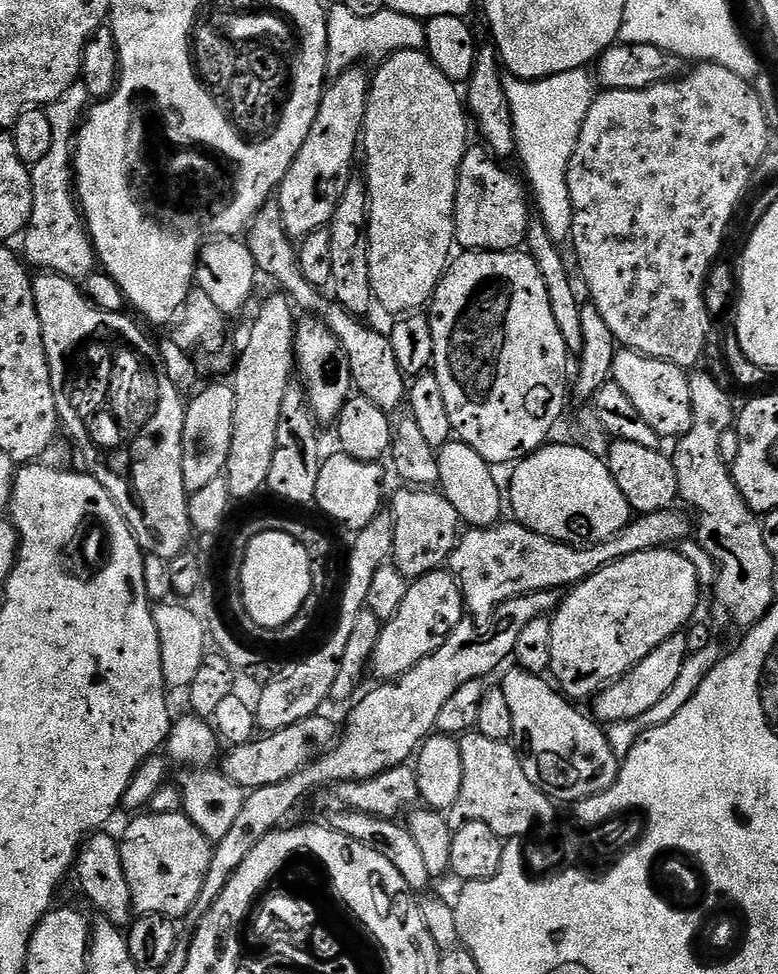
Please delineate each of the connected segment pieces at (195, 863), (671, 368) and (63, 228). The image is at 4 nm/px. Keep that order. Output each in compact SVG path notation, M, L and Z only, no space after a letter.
M149 811L129 820L132 821L124 836L119 837L119 842L122 870L126 870L126 882L130 882L133 909L140 914L149 912L173 918L184 916L198 899L202 882L206 882L213 841L205 838L202 830L198 830L198 826L194 826L183 811L174 814Z
M620 348L612 363L611 383L622 386L626 398L634 402L638 414L662 438L679 438L692 428L689 373L662 358L650 358L629 348Z
M82 82L70 85L53 104L47 105L51 131L50 151L46 158L42 158L42 162L31 165L34 194L32 218L22 233L22 256L33 269L57 272L58 275L77 282L83 281L83 276L90 275L98 268L92 237L88 234L74 191L76 133L89 107L90 97Z

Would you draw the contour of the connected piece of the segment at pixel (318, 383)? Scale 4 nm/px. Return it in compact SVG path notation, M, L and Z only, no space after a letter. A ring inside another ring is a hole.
M304 318L296 326L296 368L317 421L335 421L353 391L350 362L338 338L320 318Z

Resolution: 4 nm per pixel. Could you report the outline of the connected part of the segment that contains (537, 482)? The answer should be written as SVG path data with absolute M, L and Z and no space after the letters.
M549 442L525 456L511 472L512 485L506 488L506 500L512 503L513 517L551 540L577 546L597 544L618 534L633 519L632 508L618 490L607 463L576 443Z

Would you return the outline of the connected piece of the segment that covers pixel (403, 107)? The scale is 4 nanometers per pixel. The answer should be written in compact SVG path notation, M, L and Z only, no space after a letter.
M427 51L419 52L394 52L379 65L380 68L372 76L372 88L368 91L368 105L366 106L366 118L364 119L364 131L362 133L362 164L364 160L363 179L368 185L368 241L370 242L370 286L375 303L380 304L388 312L395 314L416 314L420 308L429 303L440 279L448 270L450 257L453 255L454 241L456 239L456 187L460 181L460 167L470 147L468 141L468 124L470 128L470 116L466 111L465 101L462 99L457 85L438 66Z

